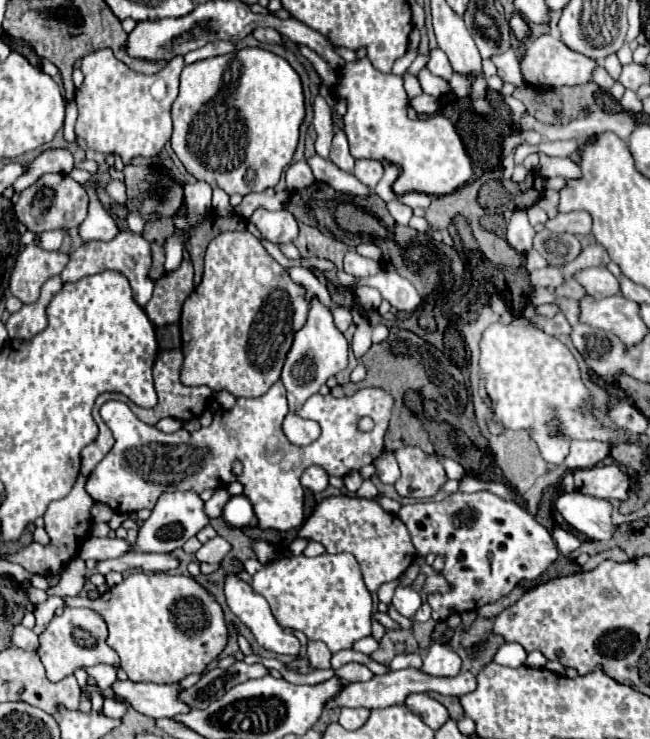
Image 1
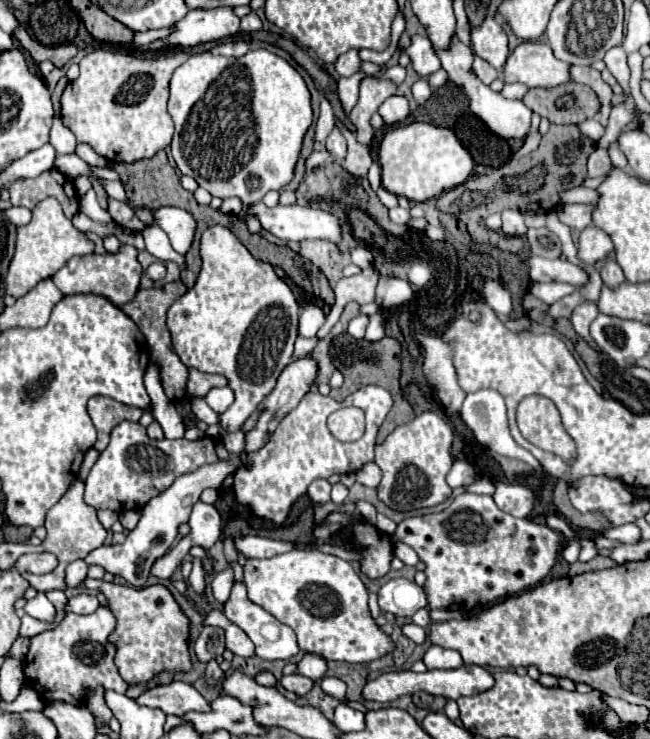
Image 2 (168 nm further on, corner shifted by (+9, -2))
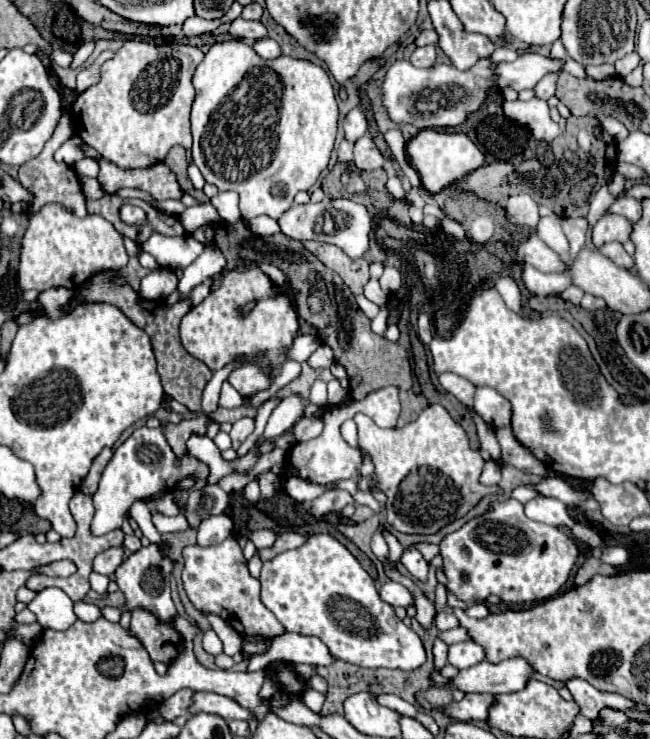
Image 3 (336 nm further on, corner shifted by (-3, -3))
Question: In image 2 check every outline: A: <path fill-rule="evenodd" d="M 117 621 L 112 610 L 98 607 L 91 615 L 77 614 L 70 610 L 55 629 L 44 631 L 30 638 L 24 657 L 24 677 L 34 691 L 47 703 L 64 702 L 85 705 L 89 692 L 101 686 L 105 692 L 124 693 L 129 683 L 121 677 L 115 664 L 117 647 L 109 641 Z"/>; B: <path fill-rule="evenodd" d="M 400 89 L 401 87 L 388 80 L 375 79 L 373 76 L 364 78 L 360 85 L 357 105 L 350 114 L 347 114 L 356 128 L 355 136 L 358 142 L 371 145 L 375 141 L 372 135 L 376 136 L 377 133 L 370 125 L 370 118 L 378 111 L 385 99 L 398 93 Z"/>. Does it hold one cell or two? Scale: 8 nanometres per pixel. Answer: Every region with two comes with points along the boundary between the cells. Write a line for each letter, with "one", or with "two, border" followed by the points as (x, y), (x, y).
A: one
B: one

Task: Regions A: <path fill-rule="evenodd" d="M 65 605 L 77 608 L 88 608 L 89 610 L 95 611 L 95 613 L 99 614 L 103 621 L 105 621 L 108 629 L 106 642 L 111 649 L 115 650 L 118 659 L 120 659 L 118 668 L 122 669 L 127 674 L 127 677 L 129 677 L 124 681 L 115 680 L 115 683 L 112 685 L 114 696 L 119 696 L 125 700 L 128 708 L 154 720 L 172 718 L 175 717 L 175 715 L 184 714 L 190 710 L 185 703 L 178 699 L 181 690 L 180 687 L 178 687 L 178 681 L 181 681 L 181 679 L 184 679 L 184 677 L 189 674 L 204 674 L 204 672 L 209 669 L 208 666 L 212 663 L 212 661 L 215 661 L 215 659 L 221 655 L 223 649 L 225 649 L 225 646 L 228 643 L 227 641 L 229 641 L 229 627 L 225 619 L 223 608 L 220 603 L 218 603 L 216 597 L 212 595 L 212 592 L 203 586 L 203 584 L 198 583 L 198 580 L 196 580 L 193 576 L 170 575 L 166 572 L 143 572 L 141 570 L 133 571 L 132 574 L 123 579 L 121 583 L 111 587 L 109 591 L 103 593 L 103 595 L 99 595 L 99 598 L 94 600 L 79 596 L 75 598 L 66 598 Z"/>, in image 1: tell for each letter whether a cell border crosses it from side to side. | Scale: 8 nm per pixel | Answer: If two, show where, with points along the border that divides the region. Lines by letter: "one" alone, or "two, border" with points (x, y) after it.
A: two, border (128, 679), (157, 683), (177, 682)

